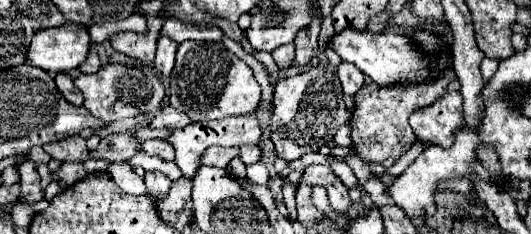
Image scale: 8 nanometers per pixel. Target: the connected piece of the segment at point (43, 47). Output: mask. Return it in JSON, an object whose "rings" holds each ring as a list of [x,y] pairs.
{"rings":[[[63,24],[59,28],[43,28],[35,32],[27,62],[51,74],[77,68],[89,54],[89,32],[81,24]]]}

